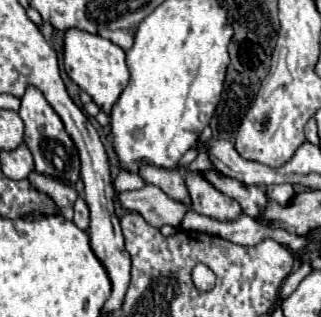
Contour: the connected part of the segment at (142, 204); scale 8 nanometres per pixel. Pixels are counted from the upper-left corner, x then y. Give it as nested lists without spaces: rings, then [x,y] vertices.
[[[145,184],[139,190],[119,192],[117,200],[121,208],[125,208],[127,212],[141,214],[145,222],[155,228],[161,228],[167,224],[181,230],[181,222],[185,218],[185,212],[189,210],[189,206],[169,198],[163,190],[151,184]]]

